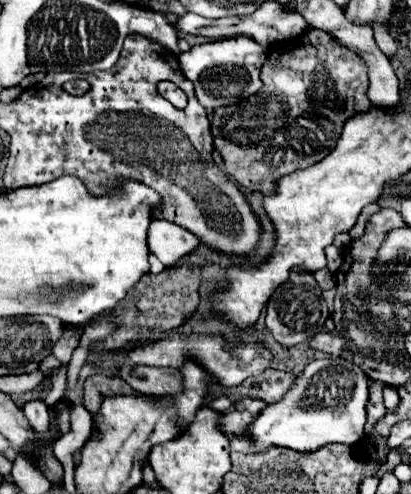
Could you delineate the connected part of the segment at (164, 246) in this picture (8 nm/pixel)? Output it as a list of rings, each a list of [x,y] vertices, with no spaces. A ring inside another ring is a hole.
[[[152,220],[148,228],[148,248],[164,266],[174,266],[198,244],[198,236],[168,220]]]

